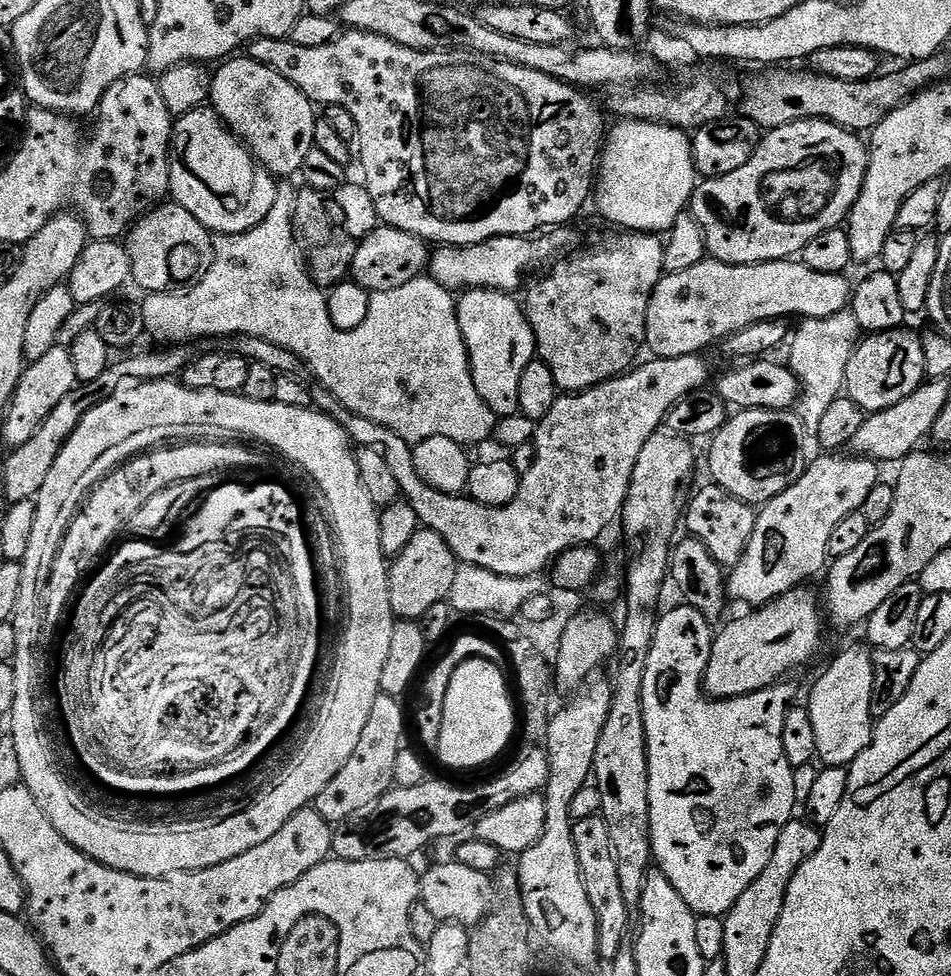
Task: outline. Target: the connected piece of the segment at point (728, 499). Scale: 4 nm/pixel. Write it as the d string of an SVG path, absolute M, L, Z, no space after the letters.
M711 482L705 484L705 488L700 488L693 494L689 504L687 501L682 524L685 529L688 527L687 535L702 542L702 546L706 546L706 550L721 566L731 566L740 560L744 547L750 540L750 534L754 534L758 512L753 505L734 498L717 484Z

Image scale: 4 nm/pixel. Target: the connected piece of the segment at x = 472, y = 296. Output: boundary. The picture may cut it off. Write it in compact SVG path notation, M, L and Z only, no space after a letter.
M469 288L459 293L456 302L456 318L468 351L474 386L497 418L519 413L518 382L522 380L522 370L537 359L534 330L516 298L489 288Z

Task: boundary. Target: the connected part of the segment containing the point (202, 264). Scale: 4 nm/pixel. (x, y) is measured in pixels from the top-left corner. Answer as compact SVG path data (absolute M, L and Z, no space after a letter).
M175 202L161 203L152 211L139 217L127 233L126 247L132 271L131 283L137 284L142 290L141 293L144 294L183 289L185 286L191 285L203 273L209 263L213 243L213 233L204 228L202 222L198 222L198 218L194 218L194 214L190 214L190 210L186 210Z

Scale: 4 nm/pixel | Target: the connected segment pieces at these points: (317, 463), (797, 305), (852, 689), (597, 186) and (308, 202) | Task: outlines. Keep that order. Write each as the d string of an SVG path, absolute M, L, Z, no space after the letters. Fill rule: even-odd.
M175 379L132 382L125 387L119 388L114 394L110 394L110 398L106 398L101 404L94 406L90 410L90 414L86 414L82 418L82 422L78 422L78 426L70 434L68 441L60 447L58 458L54 458L54 466L50 466L50 474L46 474L46 482L42 482L42 490L36 495L35 502L34 530L30 534L30 546L26 549L26 558L22 562L22 587L18 590L18 606L14 606L14 614L10 621L18 634L18 650L16 651L16 659L14 661L16 681L18 682L18 694L16 695L16 706L14 709L14 717L16 716L14 739L16 749L18 750L18 766L22 766L20 778L24 787L30 790L30 794L34 794L34 802L38 802L42 814L46 814L46 818L50 818L50 826L54 826L54 830L58 830L58 834L62 834L62 838L66 838L66 842L70 842L70 846L74 846L82 854L89 856L91 860L98 861L99 864L105 864L108 868L113 868L119 872L129 872L135 876L173 876L175 872L202 870L210 866L218 866L222 862L230 862L230 858L238 858L238 854L246 854L246 850L254 850L254 846L262 846L262 842L266 842L266 838L278 834L278 830L282 830L282 826L286 826L286 822L290 822L290 818L294 818L294 814L298 814L298 810L309 807L318 798L318 794L322 794L325 786L333 780L334 774L338 774L338 770L342 770L342 766L346 766L346 762L350 759L350 754L354 754L354 749L358 746L358 738L362 738L362 730L366 726L366 721L370 718L370 710L374 706L374 698L381 695L380 679L382 678L382 666L386 666L386 657L390 650L390 634L394 632L394 626L397 622L397 617L393 616L392 607L390 606L390 590L388 589L388 569L390 564L385 557L382 550L382 542L380 541L380 512L377 509L376 503L370 498L368 491L362 486L360 475L358 474L358 466L356 465L356 452L349 441L348 435L344 433L344 427L337 423L336 420L333 420L332 417L327 416L325 412L319 411L315 407L299 408L298 406L282 406L276 403L275 400L271 400L270 402L254 402L253 400L247 400L243 394L234 392L190 390L185 384L179 383ZM223 432L228 435L225 436L228 438L243 438L245 441L255 442L257 445L267 445L273 452L285 457L287 463L308 468L308 472L312 472L312 476L316 476L319 484L324 484L324 492L328 500L332 500L332 508L336 512L336 532L340 532L340 549L342 549L344 576L348 576L348 596L350 598L348 640L344 640L344 648L340 648L340 660L336 660L336 676L332 676L332 688L328 688L328 700L324 700L324 708L320 708L320 712L316 712L316 716L308 716L308 724L303 723L301 720L296 720L296 716L283 715L276 717L275 724L271 724L271 727L268 727L267 732L263 734L262 740L255 742L252 749L245 756L233 754L215 764L201 767L199 770L189 771L192 773L186 776L182 774L177 775L176 783L168 784L168 796L164 796L164 784L156 784L154 781L151 784L136 784L138 786L136 790L142 790L142 786L144 786L144 790L158 790L160 788L162 790L162 792L138 792L138 794L136 792L128 792L128 801L130 801L130 794L132 794L132 800L138 798L140 804L144 802L148 806L148 814L144 814L142 818L128 818L126 816L128 810L120 812L118 804L116 804L116 812L98 814L100 808L94 808L94 810L86 808L86 804L80 804L80 796L72 796L72 792L67 791L68 776L98 776L98 764L92 764L92 760L84 760L84 740L80 740L80 732L76 732L76 728L72 728L72 720L68 720L68 716L60 716L60 708L56 708L56 700L52 700L52 696L44 696L44 684L36 684L38 676L32 676L32 668L28 668L29 662L34 660L36 656L36 647L39 646L40 640L42 641L42 637L44 636L43 594L48 589L50 570L54 566L54 558L62 546L62 538L66 534L70 522L76 517L76 513L79 512L80 505L84 503L88 493L113 468L123 464L125 460L135 455L145 450L155 449L165 442L192 442L197 438L220 438L223 437L220 436ZM152 812L156 812L156 816L160 816L160 820L148 820L148 816L152 816ZM164 816L168 816L168 820L192 820L192 816L196 816L196 824L168 824L168 820L164 820Z
M706 258L690 270L669 272L656 283L646 314L646 348L656 358L695 356L754 322L788 316L826 319L849 307L853 285L846 277L839 272L818 274L792 258L765 264L723 264Z
M863 643L836 656L836 661L821 674L808 696L806 707L814 726L816 760L829 768L848 768L872 741L874 717L870 710L870 690L874 684L872 652Z
M621 119L609 129L601 147L594 176L594 204L599 214L619 229L649 234L666 234L691 203L698 173L693 166L689 135L681 128L655 124L649 120Z
M307 186L297 191L292 214L292 237L313 285L317 289L324 288L320 290L330 290L347 279L356 253L357 241L338 225L339 220L339 213L327 193L314 191Z

